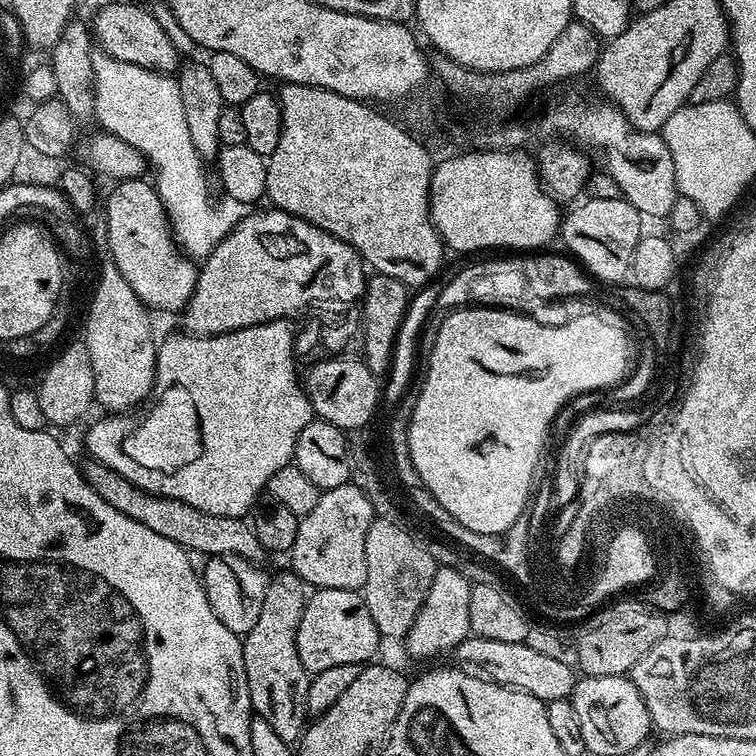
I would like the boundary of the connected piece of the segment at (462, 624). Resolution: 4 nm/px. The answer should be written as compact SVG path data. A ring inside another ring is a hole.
M437 567L429 592L421 604L406 635L408 652L418 659L427 656L440 656L443 652L451 653L467 640L472 627L470 626L470 590L472 584L456 568Z

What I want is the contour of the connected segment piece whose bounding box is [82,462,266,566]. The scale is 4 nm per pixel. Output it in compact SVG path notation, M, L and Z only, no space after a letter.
M95 462L83 465L82 471L90 487L102 498L106 498L106 502L110 502L114 510L142 522L142 526L150 526L154 534L162 534L162 538L170 538L170 542L174 542L189 553L201 552L201 557L204 558L237 556L257 566L263 565L262 562L266 559L264 547L256 537L256 529L247 519L206 514L184 500L172 500L168 496L152 496L131 484L126 478L122 478L122 474L114 474L114 470Z

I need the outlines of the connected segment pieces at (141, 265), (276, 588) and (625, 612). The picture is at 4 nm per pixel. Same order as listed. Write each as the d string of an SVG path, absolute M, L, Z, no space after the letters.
M144 178L122 180L115 185L116 189L108 196L108 205L103 205L102 214L107 219L107 225L109 226L109 238L110 238L110 249L111 253L114 254L114 261L117 262L118 270L122 272L122 277L126 278L126 282L130 284L132 290L137 294L138 298L144 305L147 305L149 309L155 310L157 308L160 312L176 312L179 313L181 310L188 307L190 298L194 294L196 289L196 273L198 271L197 265L193 263L191 259L178 247L174 233L170 227L170 221L168 219L168 212L164 209L164 203L160 200L160 195L156 193L155 187L151 183L148 184Z
M285 570L276 577L273 575L266 586L266 598L262 598L262 614L258 614L258 622L254 622L242 640L253 713L270 722L270 730L290 745L299 741L306 727L304 716L309 715L307 692L310 673L302 666L302 658L298 658L296 645L305 599L306 585L295 572Z
M622 599L592 612L579 625L581 628L576 632L578 662L575 667L585 676L623 676L631 673L638 658L642 658L646 650L665 639L665 617L660 612L649 607L643 599Z

